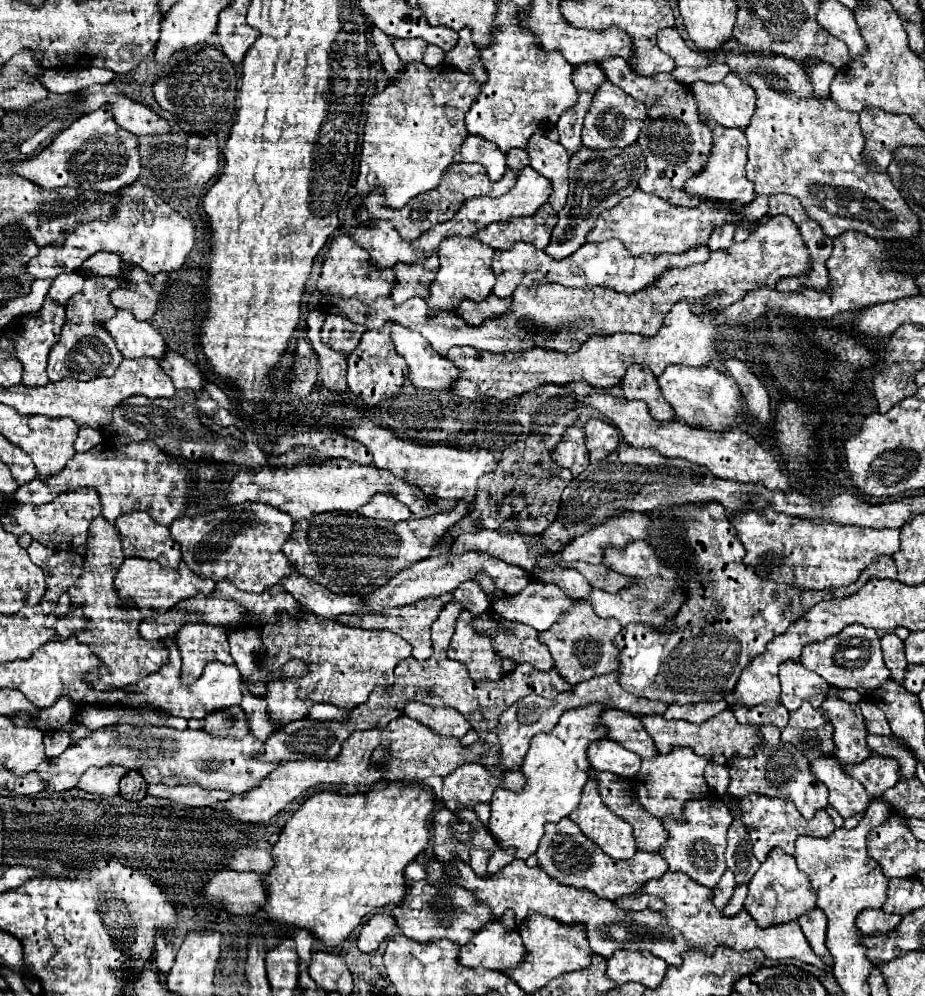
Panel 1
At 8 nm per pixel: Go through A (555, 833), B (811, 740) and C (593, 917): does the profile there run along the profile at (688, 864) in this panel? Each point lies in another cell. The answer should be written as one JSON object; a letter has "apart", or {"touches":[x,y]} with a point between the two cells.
{"A":{"touches":[664,861]},"B":"apart","C":{"touches":[691,879]}}

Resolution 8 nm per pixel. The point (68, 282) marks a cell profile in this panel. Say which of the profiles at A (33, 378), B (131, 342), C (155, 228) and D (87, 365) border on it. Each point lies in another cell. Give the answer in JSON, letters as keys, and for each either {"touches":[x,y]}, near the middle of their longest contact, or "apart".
{"A":{"touches":[55,302]},"B":"apart","C":{"touches":[66,272]},"D":{"touches":[78,292]}}

